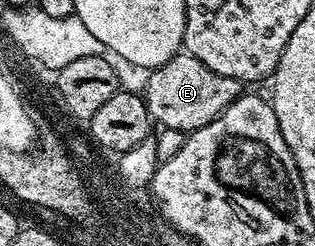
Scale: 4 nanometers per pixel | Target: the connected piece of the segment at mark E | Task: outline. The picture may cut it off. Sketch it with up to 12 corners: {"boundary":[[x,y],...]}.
{"boundary":[[184,50],[143,95],[162,129],[210,124],[243,92]]}

